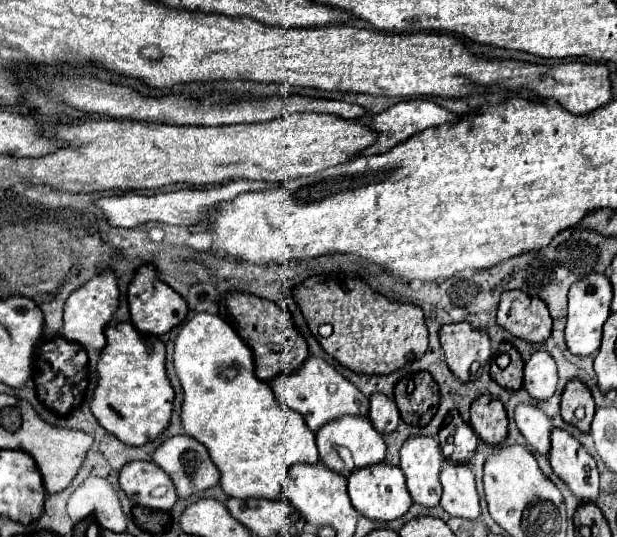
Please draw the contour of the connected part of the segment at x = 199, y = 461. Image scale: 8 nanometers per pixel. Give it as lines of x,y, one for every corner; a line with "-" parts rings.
174,435
174,437
164,439
152,457
154,457
154,463
158,467
162,467
170,475
170,479
174,481
178,497
188,497
192,493
204,491
208,487
218,485
218,481
220,481
218,467
212,463
206,447
202,447
202,443
198,443
190,435

